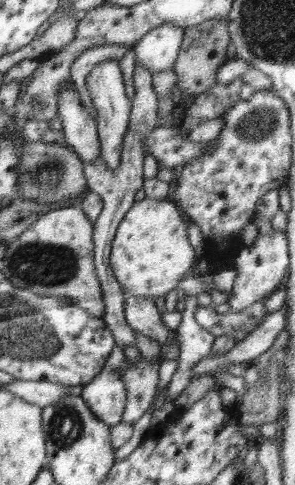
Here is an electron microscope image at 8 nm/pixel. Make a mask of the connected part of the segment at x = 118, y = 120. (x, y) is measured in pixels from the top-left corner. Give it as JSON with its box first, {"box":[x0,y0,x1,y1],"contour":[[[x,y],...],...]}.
{"box":[85,59,131,169],"contour":[[[106,59],[96,65],[85,79],[88,93],[92,103],[97,110],[97,130],[99,142],[101,143],[100,159],[106,163],[108,169],[118,169],[122,159],[122,141],[127,133],[128,122],[130,121],[131,99],[126,96],[124,81],[120,71],[118,60]]]}

